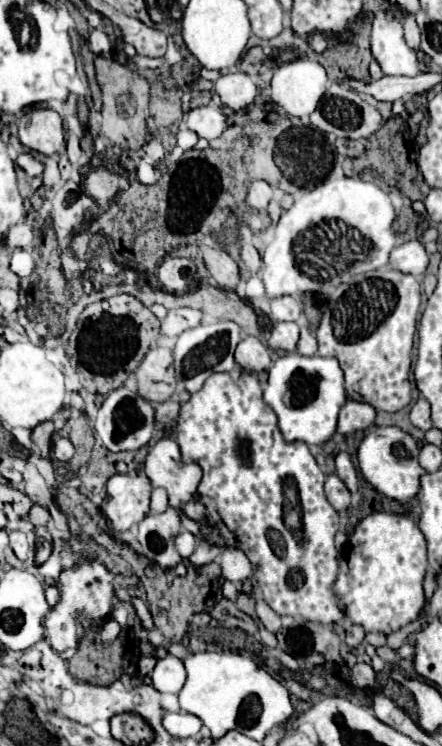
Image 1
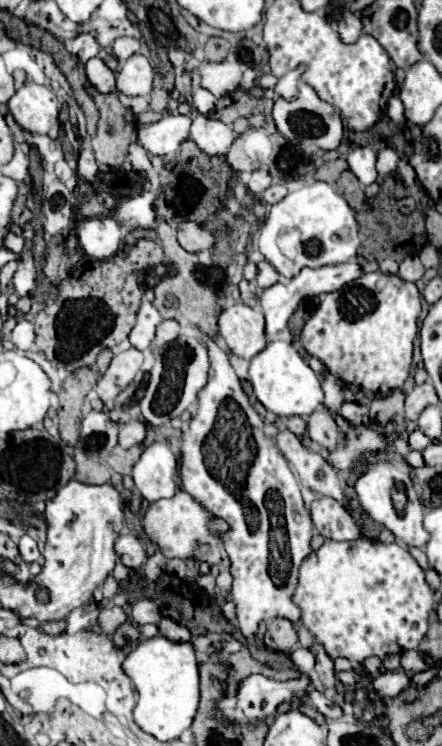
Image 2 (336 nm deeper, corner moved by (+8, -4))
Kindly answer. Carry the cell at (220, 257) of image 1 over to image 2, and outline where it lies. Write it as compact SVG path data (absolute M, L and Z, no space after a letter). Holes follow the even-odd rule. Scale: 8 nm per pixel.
M182 222L178 228L178 242L184 250L196 254L202 250L212 250L216 246L216 238L206 232L196 222Z

